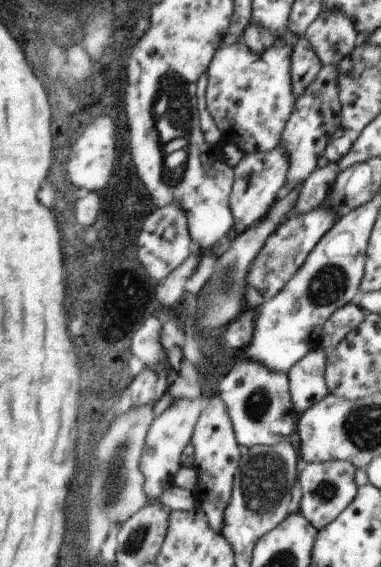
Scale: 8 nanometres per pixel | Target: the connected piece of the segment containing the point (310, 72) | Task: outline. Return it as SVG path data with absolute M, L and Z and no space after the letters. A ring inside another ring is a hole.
M300 36L292 48L292 58L290 58L294 100L300 98L306 92L306 88L316 80L320 68L322 68L322 64L316 58L316 52L310 48L310 42Z

